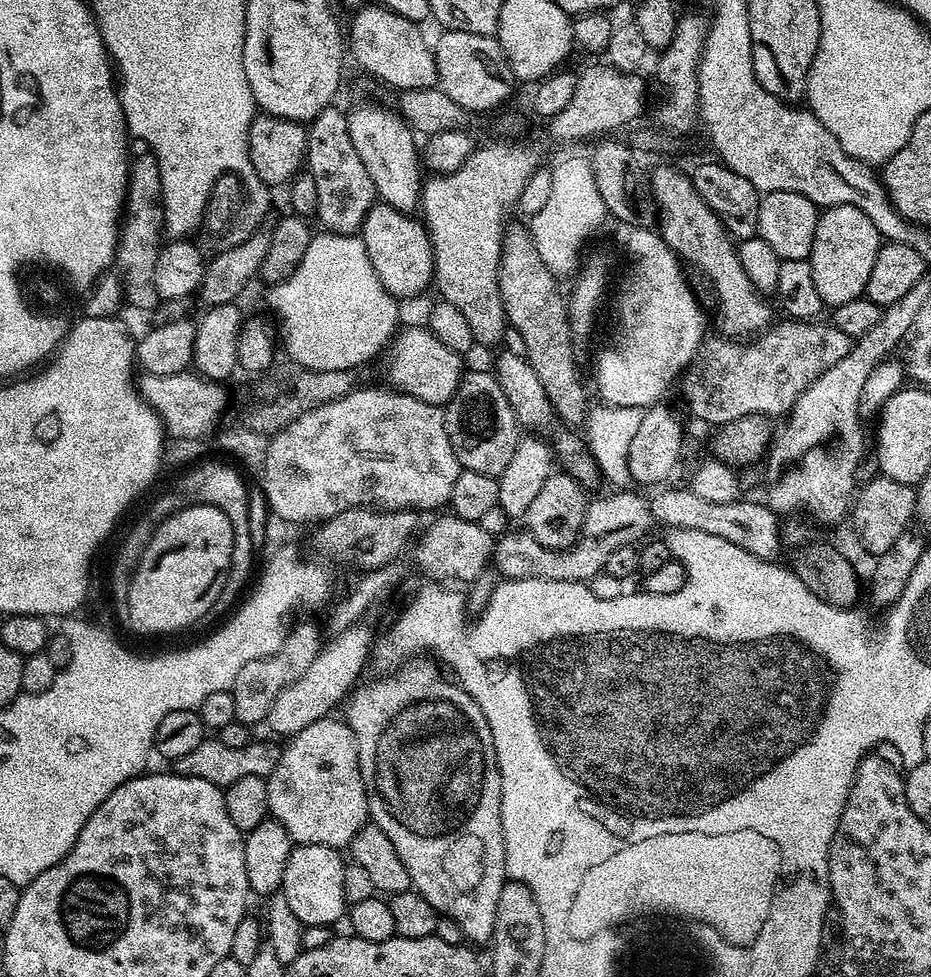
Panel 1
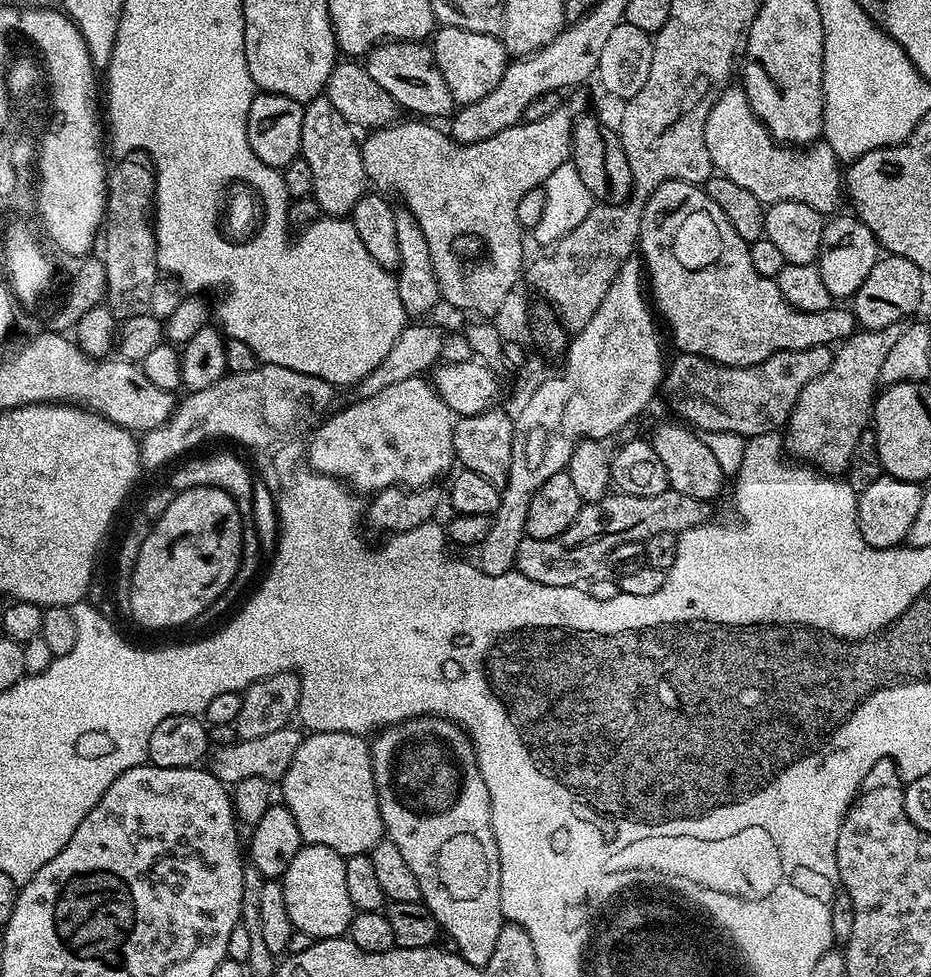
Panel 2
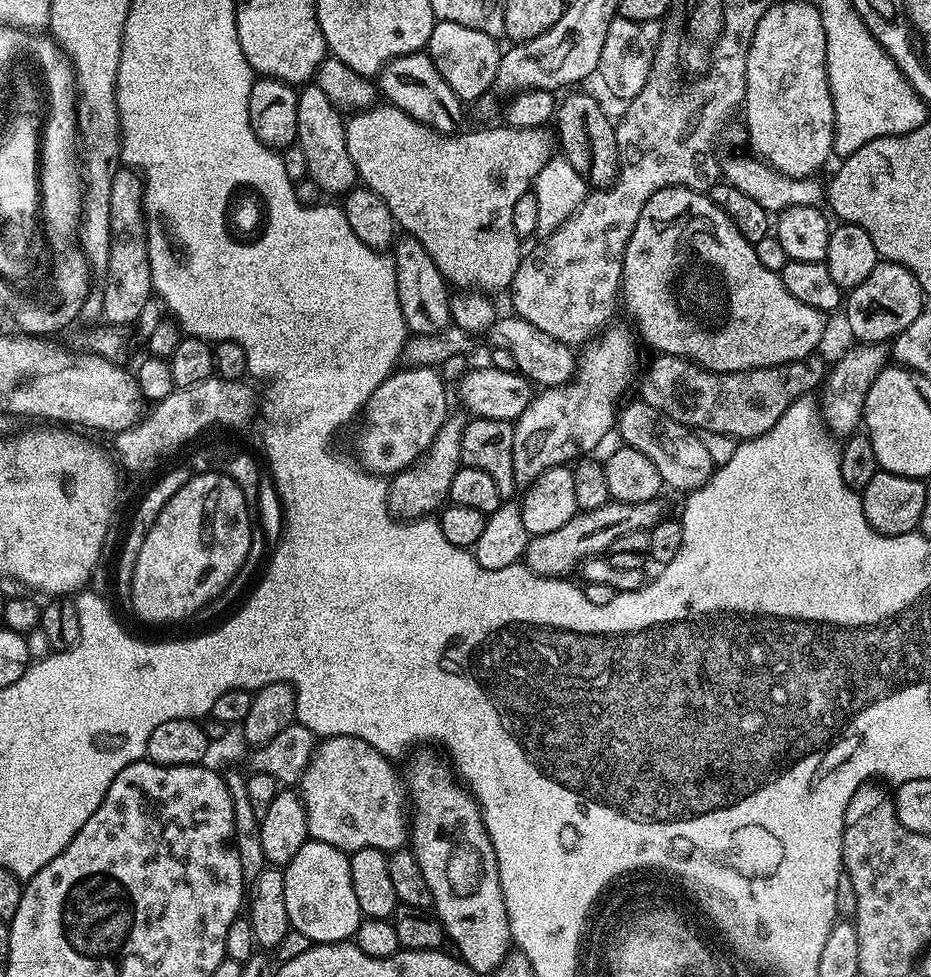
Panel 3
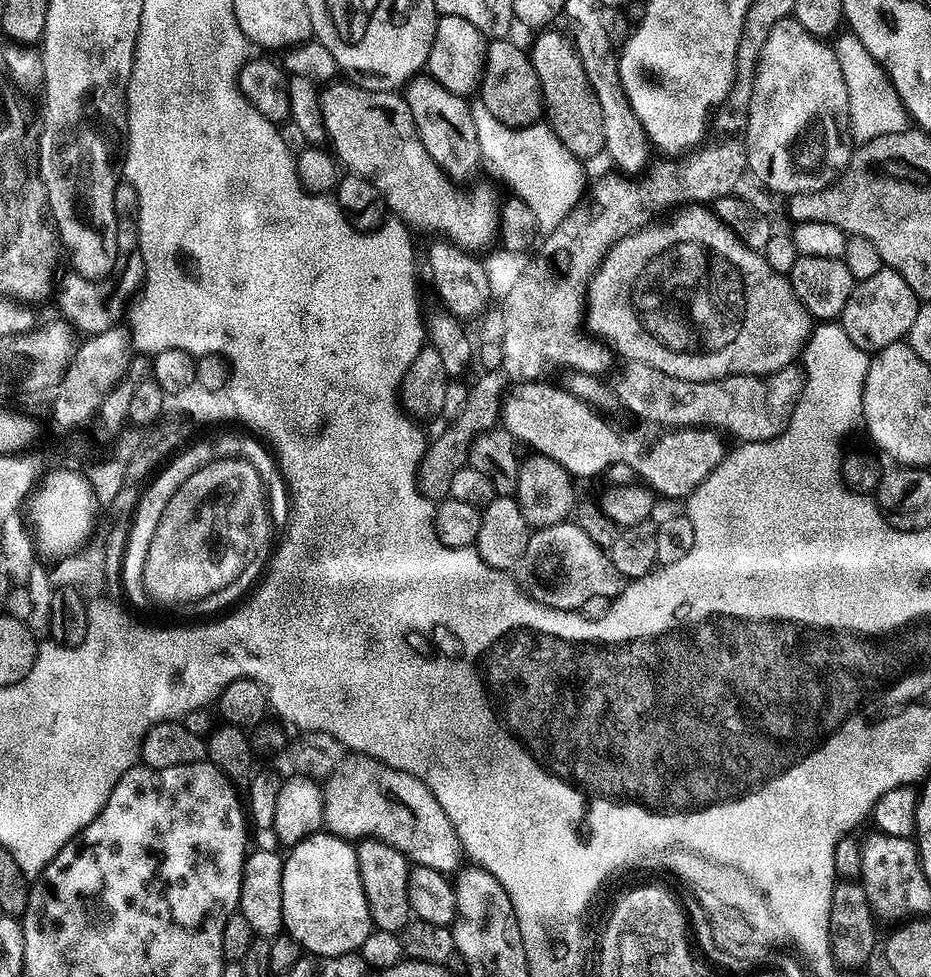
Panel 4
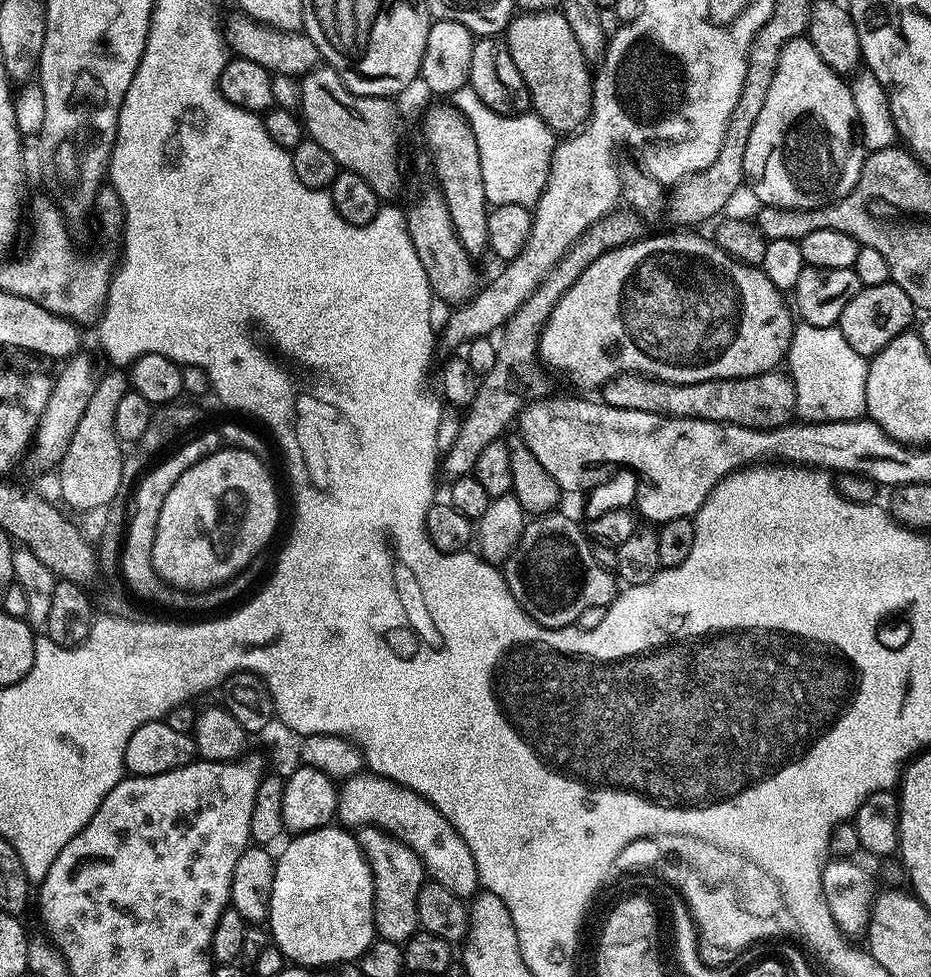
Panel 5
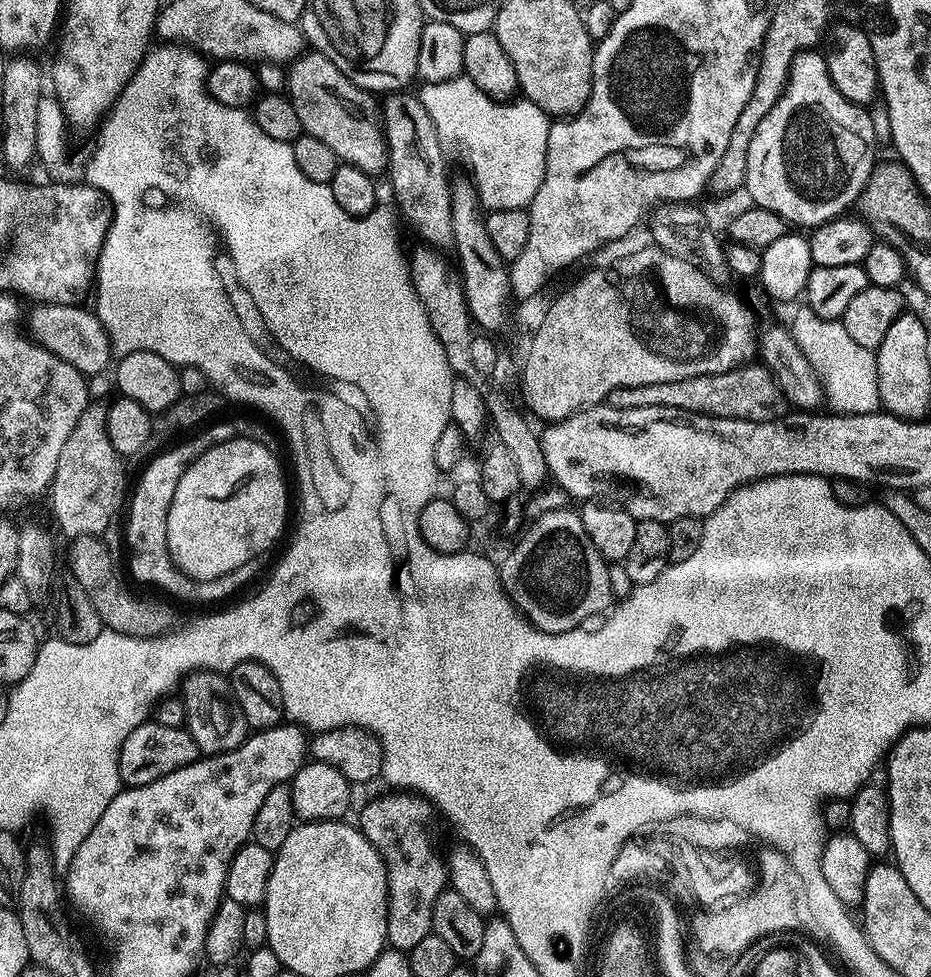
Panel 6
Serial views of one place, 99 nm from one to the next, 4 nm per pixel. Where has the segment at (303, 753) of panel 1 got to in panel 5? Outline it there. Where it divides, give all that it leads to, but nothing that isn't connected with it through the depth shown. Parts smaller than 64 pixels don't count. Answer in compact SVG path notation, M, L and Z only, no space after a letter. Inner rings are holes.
M361 770L339 785L336 816L339 823L349 829L365 826L381 828L410 846L410 850L414 850L423 862L425 873L461 900L468 902L477 895L481 882L470 846L466 846L458 830L425 796L418 795L405 784L378 776L371 770Z

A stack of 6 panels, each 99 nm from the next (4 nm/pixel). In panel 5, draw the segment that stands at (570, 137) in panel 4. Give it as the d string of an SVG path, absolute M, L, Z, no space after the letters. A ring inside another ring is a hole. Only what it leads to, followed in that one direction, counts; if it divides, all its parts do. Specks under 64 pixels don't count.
M563 11L517 15L506 29L506 43L514 58L514 66L518 66L532 96L531 111L539 116L540 121L556 134L572 134L583 128L592 115L594 76Z

